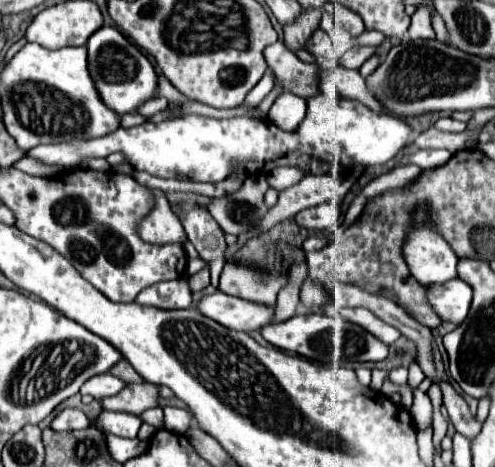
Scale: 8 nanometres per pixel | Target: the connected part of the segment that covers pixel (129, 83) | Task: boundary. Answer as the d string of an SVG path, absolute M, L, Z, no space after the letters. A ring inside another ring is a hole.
M100 27L86 43L88 47L88 67L96 83L102 101L114 109L118 115L134 113L142 103L156 97L158 93L158 73L148 57L116 27Z

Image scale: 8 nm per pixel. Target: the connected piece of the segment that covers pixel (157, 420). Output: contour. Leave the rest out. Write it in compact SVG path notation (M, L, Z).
M152 407L152 409L146 409L146 411L140 415L140 419L142 419L144 423L154 425L156 429L162 429L162 427L164 427L164 425L162 425L162 421L164 421L162 407Z

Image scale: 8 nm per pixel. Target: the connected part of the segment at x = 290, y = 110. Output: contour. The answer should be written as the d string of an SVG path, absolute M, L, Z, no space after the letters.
M282 93L268 111L268 119L280 129L294 131L306 117L306 99L294 93Z

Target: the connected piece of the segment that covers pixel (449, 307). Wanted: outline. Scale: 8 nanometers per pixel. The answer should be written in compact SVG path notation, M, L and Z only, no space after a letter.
M452 279L442 285L428 285L428 301L442 321L462 323L470 309L472 289L462 279Z

